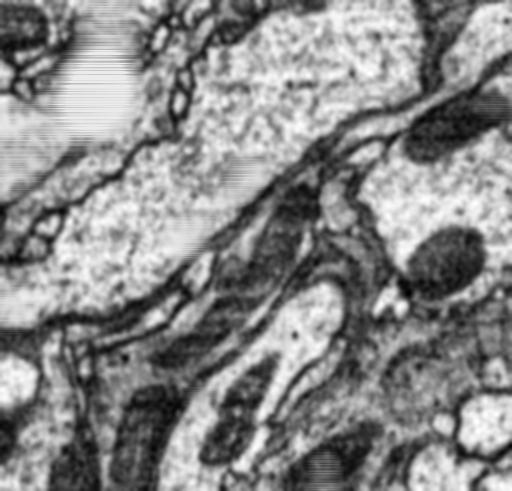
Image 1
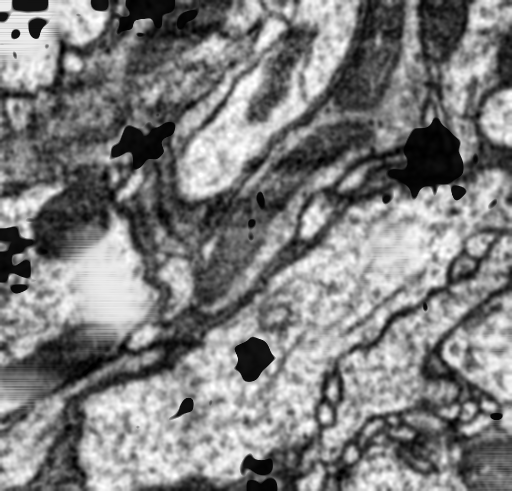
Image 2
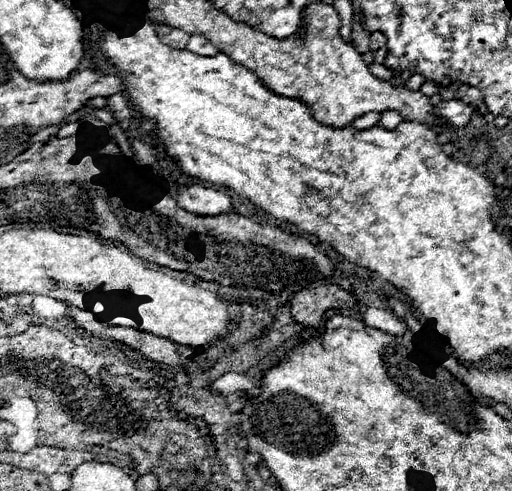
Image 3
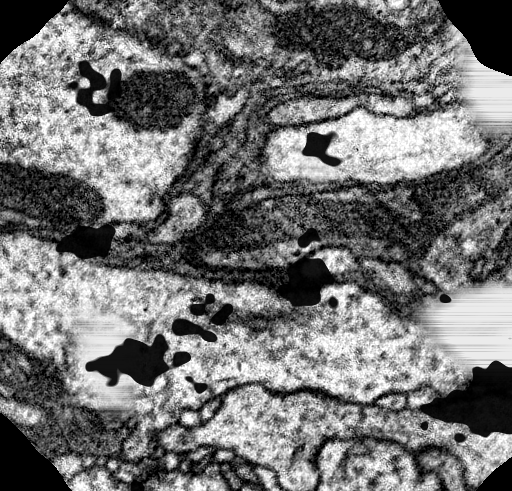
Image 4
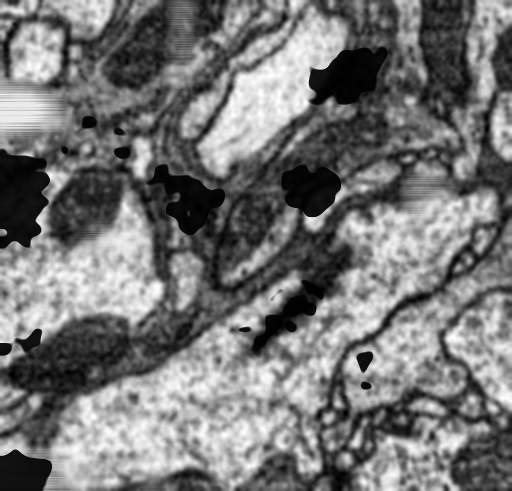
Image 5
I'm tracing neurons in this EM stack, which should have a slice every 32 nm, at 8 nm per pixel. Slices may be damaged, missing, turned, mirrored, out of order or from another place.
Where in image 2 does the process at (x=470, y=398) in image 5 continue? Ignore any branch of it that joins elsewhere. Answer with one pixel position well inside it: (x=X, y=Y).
(x=469, y=411)

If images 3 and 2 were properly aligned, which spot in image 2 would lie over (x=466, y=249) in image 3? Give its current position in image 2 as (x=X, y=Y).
(x=178, y=440)

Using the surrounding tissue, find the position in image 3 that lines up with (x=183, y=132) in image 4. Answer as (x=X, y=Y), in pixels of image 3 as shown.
(x=273, y=379)

